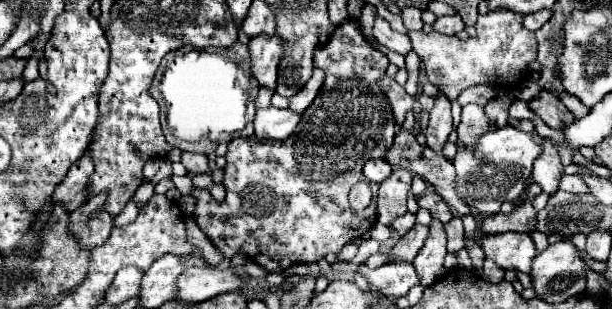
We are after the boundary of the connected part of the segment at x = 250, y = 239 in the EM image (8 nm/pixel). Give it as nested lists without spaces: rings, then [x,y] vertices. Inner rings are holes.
[[[349,17],[335,27],[325,45],[317,45],[315,65],[325,73],[325,83],[315,101],[303,113],[295,133],[285,141],[261,141],[255,135],[231,141],[227,145],[227,167],[223,181],[227,189],[225,201],[217,203],[211,195],[203,195],[203,189],[193,189],[191,193],[197,199],[193,217],[225,257],[233,257],[237,251],[241,251],[267,271],[279,273],[295,263],[311,263],[323,259],[327,253],[339,253],[345,243],[359,239],[377,219],[375,203],[361,213],[355,213],[349,207],[347,195],[355,183],[365,181],[361,169],[369,159],[387,157],[397,133],[391,103],[379,87],[379,79],[385,75],[389,59],[367,41],[359,19]]]

